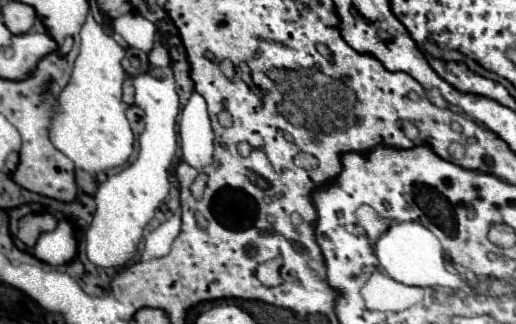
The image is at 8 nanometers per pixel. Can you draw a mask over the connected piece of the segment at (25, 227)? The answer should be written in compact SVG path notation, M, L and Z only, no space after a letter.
M31 213L31 215L25 215L19 221L19 233L17 233L17 237L27 247L33 247L37 243L41 233L53 231L55 227L57 227L57 219L51 213Z

